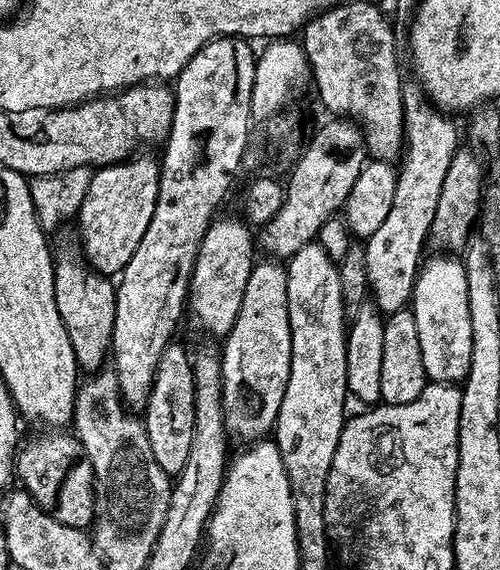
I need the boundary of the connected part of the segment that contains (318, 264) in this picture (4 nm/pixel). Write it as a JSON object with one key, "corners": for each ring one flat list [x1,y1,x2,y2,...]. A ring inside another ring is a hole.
{"corners":[[318,241,302,245,298,253,294,253,287,260,286,270,286,301,290,313,290,333,292,334,292,356,290,357,290,381,286,381,286,393,282,393,282,409,278,409,276,426,274,428,274,442,278,453,282,453,282,465,286,469,286,481,290,481,290,497,294,497,294,525,299,529,317,527,323,529,326,525,326,477,330,477,330,461,334,461,334,449,338,449,340,434,346,422,344,402,349,402,348,382,346,381,346,320,342,305,342,285,340,284,340,268,330,257,326,257,326,249]]}

